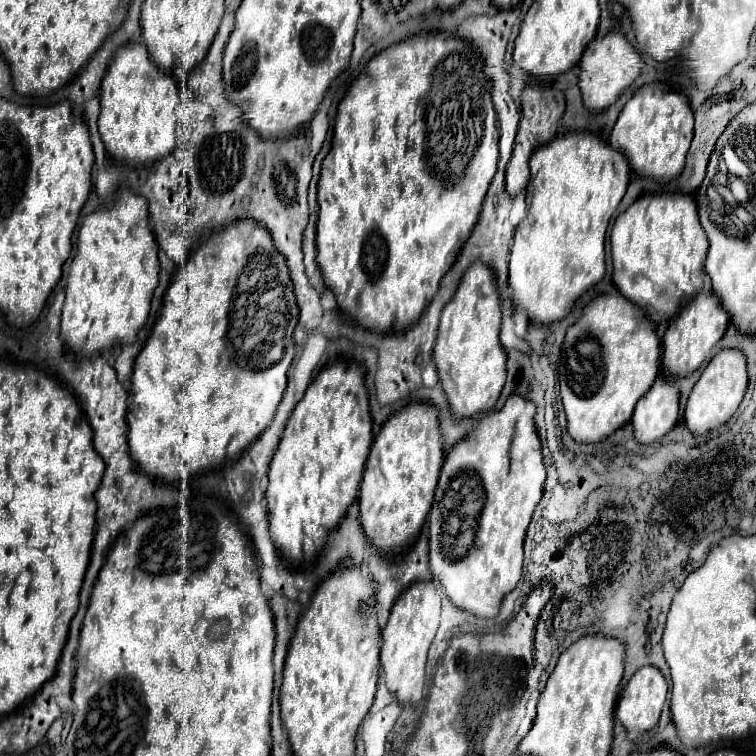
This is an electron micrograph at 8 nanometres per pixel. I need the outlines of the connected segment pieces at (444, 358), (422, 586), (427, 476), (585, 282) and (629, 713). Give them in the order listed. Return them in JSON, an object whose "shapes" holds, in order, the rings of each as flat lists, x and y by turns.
{"shapes":[[[474,261,464,273,456,293,440,313,440,327,432,355,456,419,490,411,500,397,506,381,506,351,498,339,500,325,502,303,494,283,494,273,482,261]],[[412,583,394,603,390,619,382,629,380,663,388,691,404,705,416,705,424,695,424,665,428,647,440,623,440,595,434,583]],[[410,403,382,425,366,461,358,499,364,533,382,553,406,547,418,537,430,513,442,461,440,415,432,403]],[[566,133,566,135,560,135,556,139,552,139,550,143,538,147,530,159,530,183,526,187,526,207,528,207,528,213,526,217,518,223,516,227,516,235,514,235,514,245,512,245,510,255,510,277,508,277,508,283,510,283,510,289,512,289,512,299,516,303,518,309,524,309,526,315,536,321,536,323,550,323,550,321,560,321,562,317,568,315,570,307,574,305,574,301,590,287,594,287,602,277,604,277,604,237,606,237,606,229,608,229,608,223,610,223,610,217,614,215,618,203,622,201,624,193,626,193,626,187,628,187,628,181,630,181,630,167,628,167,628,161,622,153,618,153,616,149,612,149,606,141,602,141,600,137,596,137,594,133]],[[656,667,638,669,618,699,616,719,626,727,626,731,646,733,654,729,660,719,666,693,666,679]]]}

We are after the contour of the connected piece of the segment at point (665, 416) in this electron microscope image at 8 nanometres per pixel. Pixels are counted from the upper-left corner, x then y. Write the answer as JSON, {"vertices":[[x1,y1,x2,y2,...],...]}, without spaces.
{"vertices":[[656,379,652,389,636,403,632,415,634,435,640,443,652,445,678,423,680,389,672,379]]}

